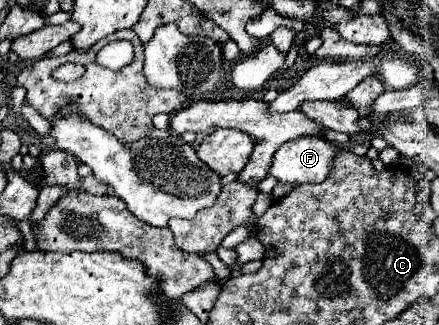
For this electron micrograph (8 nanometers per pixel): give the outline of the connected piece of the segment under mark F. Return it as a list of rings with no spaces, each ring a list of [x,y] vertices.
[[[296,138],[276,150],[270,174],[280,184],[292,186],[322,182],[332,168],[334,152],[334,146],[324,138]]]

